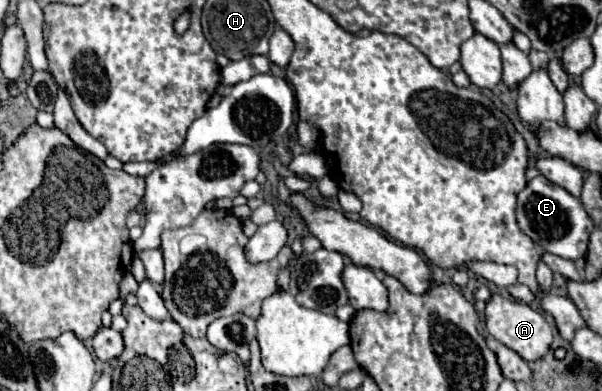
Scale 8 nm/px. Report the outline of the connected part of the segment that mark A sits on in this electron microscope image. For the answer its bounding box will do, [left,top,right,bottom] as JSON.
[484,294,552,362]

